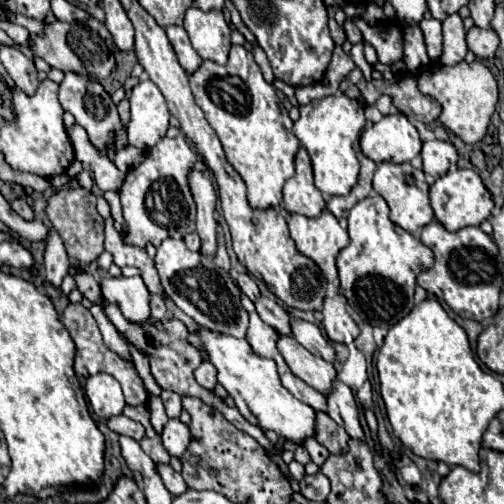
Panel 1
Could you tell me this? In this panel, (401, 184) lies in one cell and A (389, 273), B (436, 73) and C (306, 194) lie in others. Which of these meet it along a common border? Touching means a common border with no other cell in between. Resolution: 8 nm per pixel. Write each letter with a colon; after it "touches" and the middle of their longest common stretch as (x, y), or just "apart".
A: touches (389, 216)
B: apart
C: apart

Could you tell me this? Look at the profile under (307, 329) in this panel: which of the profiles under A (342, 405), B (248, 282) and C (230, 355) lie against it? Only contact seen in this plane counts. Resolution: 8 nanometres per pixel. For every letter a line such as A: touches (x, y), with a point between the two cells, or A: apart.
A: apart
B: apart
C: apart

